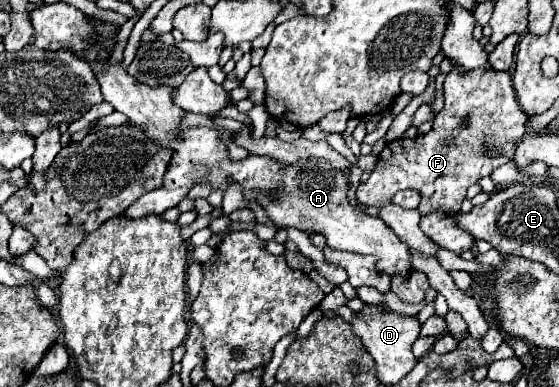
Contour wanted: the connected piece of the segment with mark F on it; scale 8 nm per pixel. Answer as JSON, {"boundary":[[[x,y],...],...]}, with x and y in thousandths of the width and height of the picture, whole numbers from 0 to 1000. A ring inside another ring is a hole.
{"boundary":[[[812,176],[801,186],[794,207],[794,279],[784,289],[776,326],[766,346],[744,351],[741,362],[705,362],[694,367],[683,398],[676,403],[676,424],[662,460],[648,470],[637,491],[637,512],[648,527],[658,532],[687,532],[701,517],[701,506],[712,491],[748,491],[755,517],[751,517],[751,553],[762,558],[776,543],[791,543],[798,553],[812,553],[823,543],[837,481],[852,475],[859,460],[877,455],[880,439],[887,439],[894,424],[905,424],[916,413],[919,393],[919,367],[930,362],[941,346],[941,315],[945,300],[930,284],[930,269],[923,264],[923,243],[916,227],[916,207],[909,186],[891,186],[891,181],[834,181],[834,176]],[[841,310],[837,326],[830,315]],[[887,388],[902,393],[902,403],[873,403],[873,393]]]}

